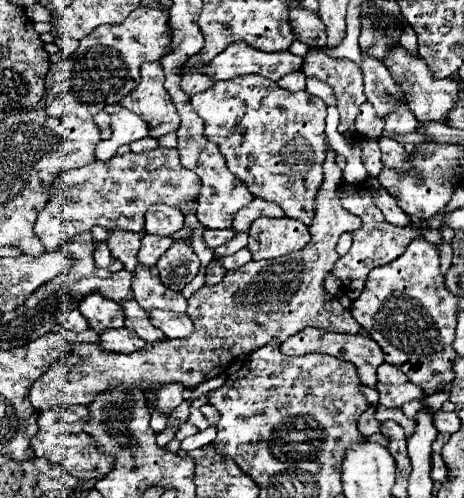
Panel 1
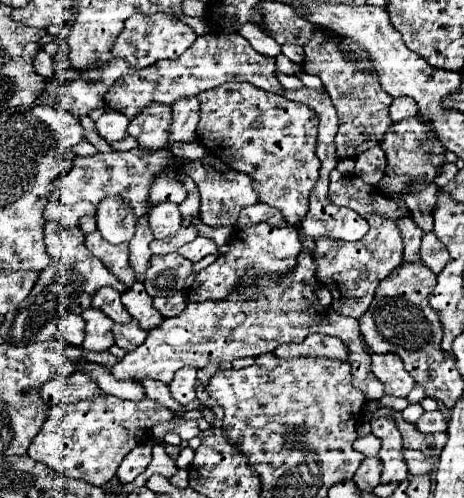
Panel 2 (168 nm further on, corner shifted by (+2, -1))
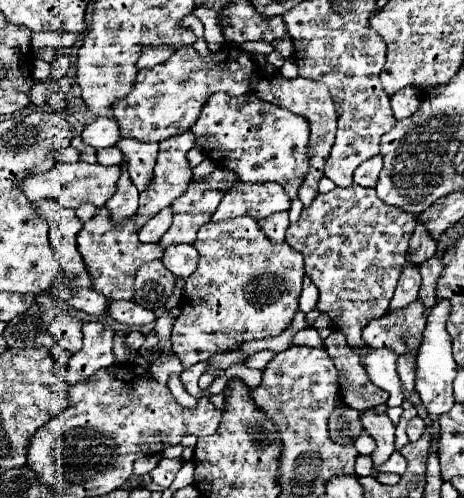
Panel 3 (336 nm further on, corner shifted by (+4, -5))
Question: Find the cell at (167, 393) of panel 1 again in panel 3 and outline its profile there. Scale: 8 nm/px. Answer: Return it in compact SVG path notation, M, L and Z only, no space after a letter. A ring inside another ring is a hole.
M200 362L200 364L194 364L192 368L182 370L182 374L180 374L180 380L182 380L184 390L188 394L192 394L194 398L200 398L202 396L202 390L198 386L198 378L206 372L206 366L208 366L208 362Z

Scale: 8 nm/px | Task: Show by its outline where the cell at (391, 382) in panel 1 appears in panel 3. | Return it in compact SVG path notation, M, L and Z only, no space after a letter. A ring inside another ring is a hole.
M384 348L384 350L370 350L364 358L364 368L370 376L370 380L386 390L390 394L388 398L388 406L400 406L404 402L404 394L402 394L402 382L396 370L396 360L398 354Z

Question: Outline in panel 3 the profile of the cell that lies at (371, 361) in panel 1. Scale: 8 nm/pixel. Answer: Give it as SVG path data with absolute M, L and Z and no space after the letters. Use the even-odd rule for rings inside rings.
M312 326L304 328L304 332L298 332L296 340L292 340L292 342L294 344L304 344L304 346L314 346L314 348L324 348L324 340L320 338L316 328L312 328Z

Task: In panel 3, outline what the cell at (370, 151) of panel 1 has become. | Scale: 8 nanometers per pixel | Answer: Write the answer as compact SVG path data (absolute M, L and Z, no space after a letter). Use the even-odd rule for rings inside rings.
M372 156L370 160L364 160L356 170L354 170L354 182L358 186L374 188L378 182L378 174L382 170L382 156Z

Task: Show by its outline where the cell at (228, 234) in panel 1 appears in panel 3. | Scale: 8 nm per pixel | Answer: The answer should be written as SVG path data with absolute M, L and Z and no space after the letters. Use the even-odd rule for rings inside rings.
M178 244L178 246L166 248L162 260L166 268L172 270L172 274L176 274L178 278L188 278L196 270L200 254L190 244Z

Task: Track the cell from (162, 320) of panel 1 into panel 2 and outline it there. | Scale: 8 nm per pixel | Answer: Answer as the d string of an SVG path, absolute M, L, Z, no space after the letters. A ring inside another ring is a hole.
M136 282L130 290L126 290L122 294L122 304L130 312L130 316L134 320L138 320L138 324L144 330L156 328L164 320L162 314L152 306L152 298L146 294L146 290L144 290L144 286L140 282Z

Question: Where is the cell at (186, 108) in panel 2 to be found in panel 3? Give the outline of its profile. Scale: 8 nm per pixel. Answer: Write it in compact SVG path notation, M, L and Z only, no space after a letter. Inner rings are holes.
M186 130L178 136L172 136L172 138L166 138L160 142L160 152L158 152L158 160L156 160L156 166L154 166L154 178L150 180L148 188L144 192L140 192L140 206L138 206L138 212L134 214L134 222L138 228L142 228L152 216L156 216L160 212L160 208L166 208L170 206L176 198L180 198L186 188L188 188L188 182L192 178L192 170L188 166L188 160L186 160L186 152L194 146L194 134L192 130Z

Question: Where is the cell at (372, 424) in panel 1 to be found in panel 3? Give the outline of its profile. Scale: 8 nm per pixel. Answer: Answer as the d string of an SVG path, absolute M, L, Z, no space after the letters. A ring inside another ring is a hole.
M358 456L356 458L356 476L370 476L374 474L374 468L372 468L372 460L370 456Z

